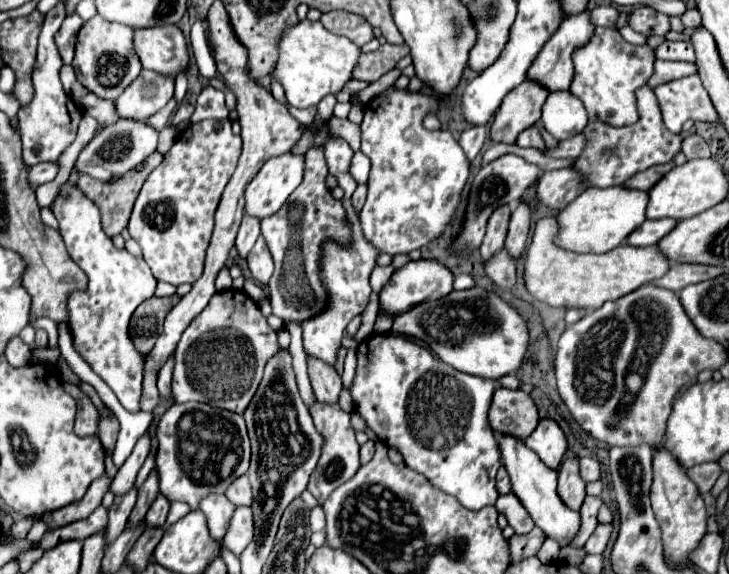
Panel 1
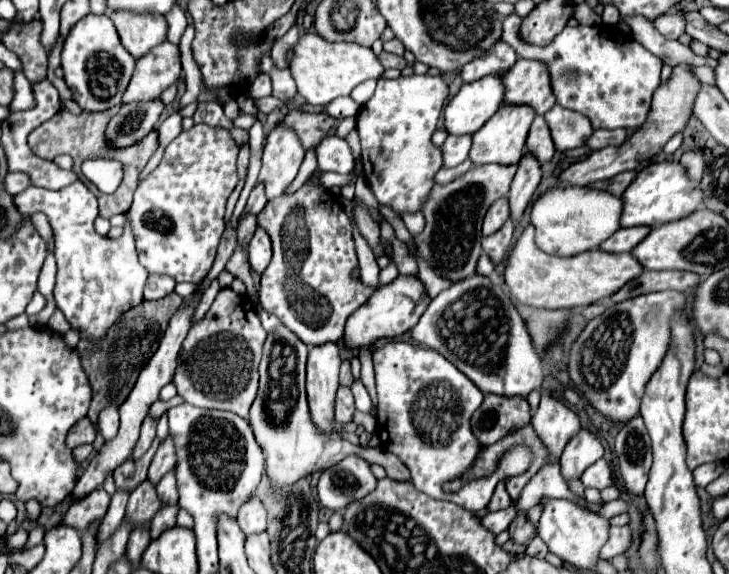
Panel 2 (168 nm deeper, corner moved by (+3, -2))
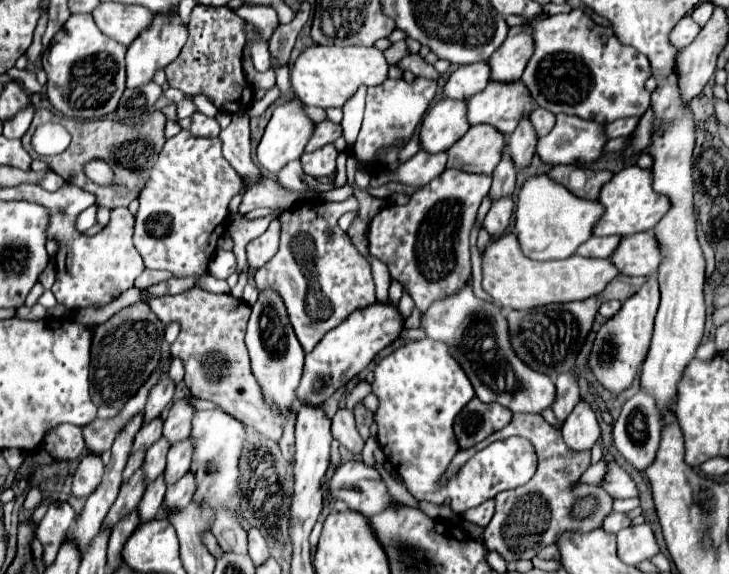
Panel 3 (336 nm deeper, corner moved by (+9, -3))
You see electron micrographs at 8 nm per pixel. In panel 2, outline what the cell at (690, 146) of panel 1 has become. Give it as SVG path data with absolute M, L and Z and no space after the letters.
M695 150L683 152L683 156L681 156L679 162L687 168L687 172L689 172L689 176L693 180L701 180L701 174L705 170L705 158L703 158L701 152L695 152Z

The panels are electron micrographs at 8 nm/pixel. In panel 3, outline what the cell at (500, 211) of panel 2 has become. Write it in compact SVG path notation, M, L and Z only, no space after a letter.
M503 151L499 165L493 171L493 185L491 185L491 199L499 199L505 195L511 195L515 189L515 175L517 175L517 167L513 165L511 157Z

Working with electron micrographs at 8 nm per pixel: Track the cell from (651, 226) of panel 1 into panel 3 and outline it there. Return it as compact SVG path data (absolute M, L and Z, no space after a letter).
M591 237L587 243L579 245L579 249L575 251L581 257L609 257L621 237Z

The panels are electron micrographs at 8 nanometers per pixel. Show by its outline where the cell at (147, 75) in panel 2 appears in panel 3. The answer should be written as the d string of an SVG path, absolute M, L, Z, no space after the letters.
M173 9L171 15L155 15L151 21L151 27L143 29L127 49L127 55L125 55L127 87L135 89L149 83L159 67L165 67L179 55L185 41L187 41L187 25L181 21L177 9Z

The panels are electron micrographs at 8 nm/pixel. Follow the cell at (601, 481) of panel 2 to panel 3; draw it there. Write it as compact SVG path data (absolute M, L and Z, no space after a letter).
M615 461L609 463L609 471L605 481L601 483L601 487L607 489L607 493L613 499L627 499L627 497L639 497L637 485L635 481L627 475L627 471L623 471Z

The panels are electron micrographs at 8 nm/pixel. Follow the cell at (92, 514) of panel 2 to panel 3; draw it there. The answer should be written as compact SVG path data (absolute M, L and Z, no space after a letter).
M87 453L73 475L73 497L89 497L103 477L103 461L101 455Z

